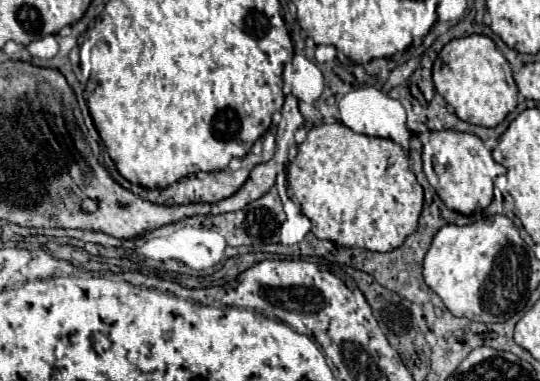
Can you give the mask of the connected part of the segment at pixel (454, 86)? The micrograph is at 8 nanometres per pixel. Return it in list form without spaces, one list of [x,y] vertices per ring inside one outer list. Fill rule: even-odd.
[[[463,36],[451,40],[437,56],[433,64],[433,82],[439,94],[445,96],[447,104],[455,114],[471,124],[493,128],[505,120],[517,106],[517,84],[513,80],[509,62],[497,50],[489,36]]]

